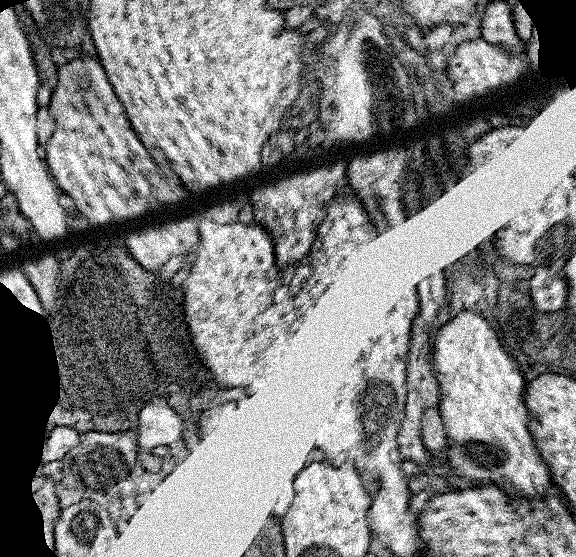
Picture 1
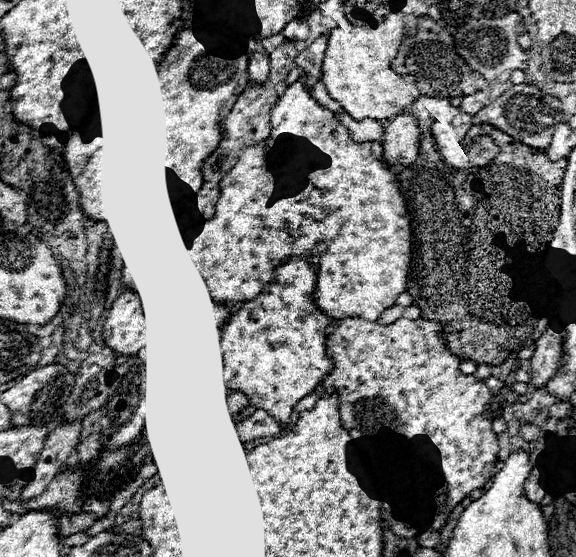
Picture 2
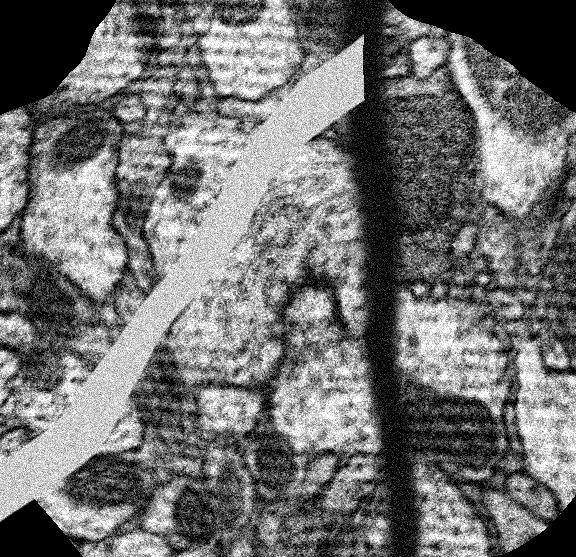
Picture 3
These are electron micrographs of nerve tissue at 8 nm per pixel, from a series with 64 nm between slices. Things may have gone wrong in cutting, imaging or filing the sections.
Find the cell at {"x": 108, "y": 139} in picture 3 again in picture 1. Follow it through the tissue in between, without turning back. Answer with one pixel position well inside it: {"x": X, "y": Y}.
{"x": 476, "y": 378}

